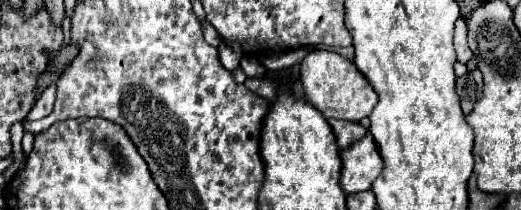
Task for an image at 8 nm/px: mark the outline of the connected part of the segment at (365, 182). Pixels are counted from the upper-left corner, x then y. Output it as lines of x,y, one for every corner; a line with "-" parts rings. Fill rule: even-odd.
370,134
354,142
350,148
346,148
346,152
340,152
340,160
340,186
346,194
368,190
376,176
382,172
382,158

